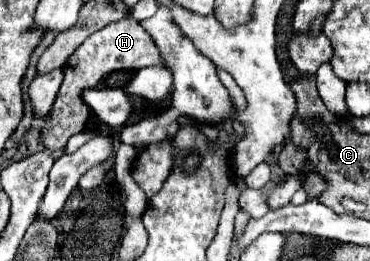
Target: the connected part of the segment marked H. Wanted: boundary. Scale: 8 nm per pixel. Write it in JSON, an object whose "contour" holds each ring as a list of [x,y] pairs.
{"contour":[[[127,16],[119,22],[111,22],[109,26],[91,34],[67,60],[69,70],[65,70],[65,80],[53,104],[51,120],[45,122],[45,128],[43,128],[45,146],[49,150],[63,152],[67,146],[67,140],[85,128],[89,120],[89,108],[81,98],[83,90],[95,88],[103,76],[115,70],[141,70],[145,66],[153,66],[159,62],[161,62],[159,48],[155,46],[153,38],[143,30],[143,26],[133,16]]]}

